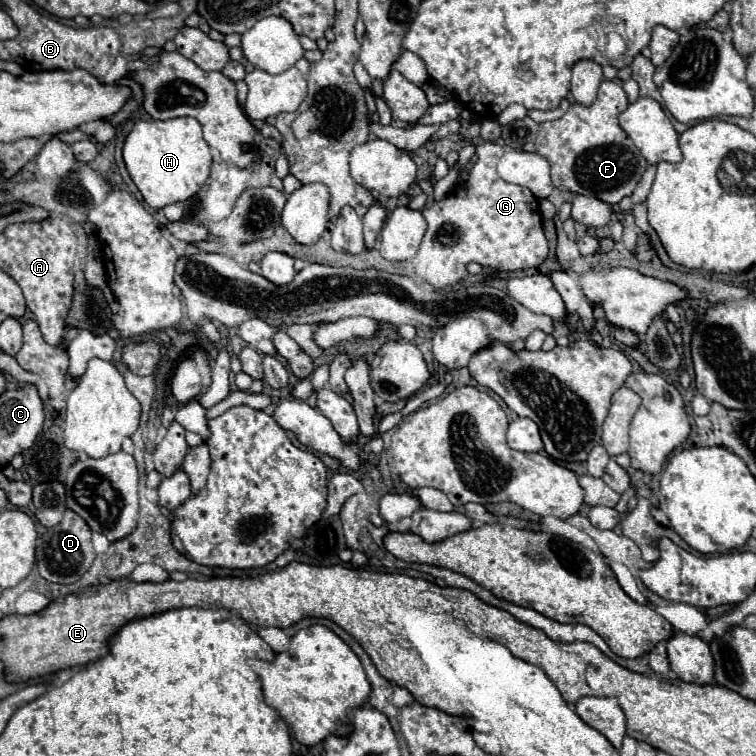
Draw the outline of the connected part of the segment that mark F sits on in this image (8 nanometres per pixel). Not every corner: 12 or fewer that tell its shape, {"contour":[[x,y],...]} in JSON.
{"contour":[[627,94],[541,124],[537,154],[563,192],[619,204],[647,168],[617,122]]}

